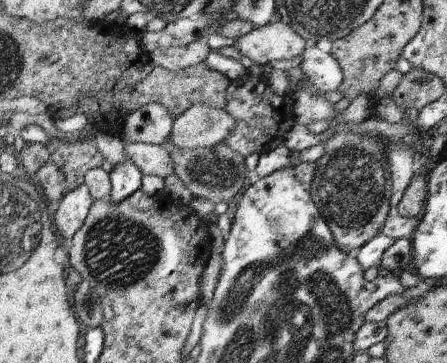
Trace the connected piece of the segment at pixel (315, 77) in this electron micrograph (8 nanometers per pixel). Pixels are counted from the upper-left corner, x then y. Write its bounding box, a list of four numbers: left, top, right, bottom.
[299,38,343,97]

